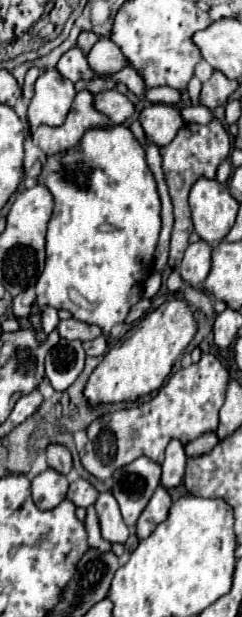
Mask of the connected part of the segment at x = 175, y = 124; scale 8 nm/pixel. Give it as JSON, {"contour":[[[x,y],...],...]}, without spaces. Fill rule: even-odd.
{"contour":[[[153,103],[153,105],[145,107],[139,115],[139,121],[145,129],[147,139],[157,143],[159,147],[173,141],[173,137],[181,129],[181,125],[185,125],[185,121],[179,115],[179,107],[165,105],[165,103]]]}

